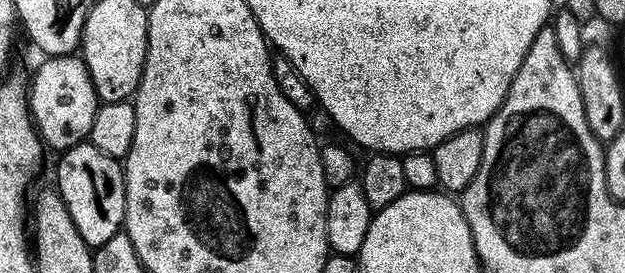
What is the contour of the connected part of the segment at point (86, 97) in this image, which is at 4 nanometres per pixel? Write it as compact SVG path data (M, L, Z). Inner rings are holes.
M79 55L43 59L35 78L30 78L29 100L31 117L35 120L35 128L38 129L44 146L56 151L82 145L90 138L101 104L87 65Z

